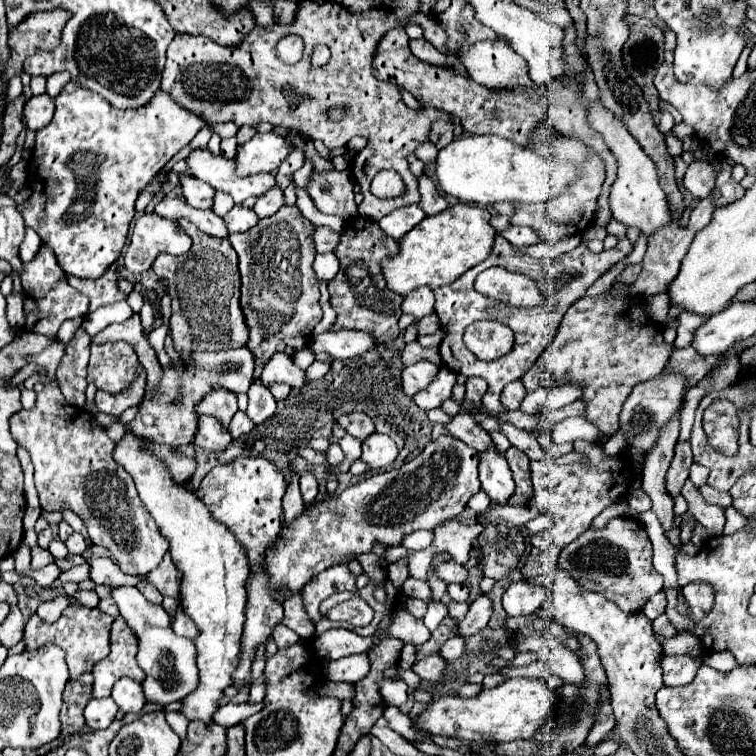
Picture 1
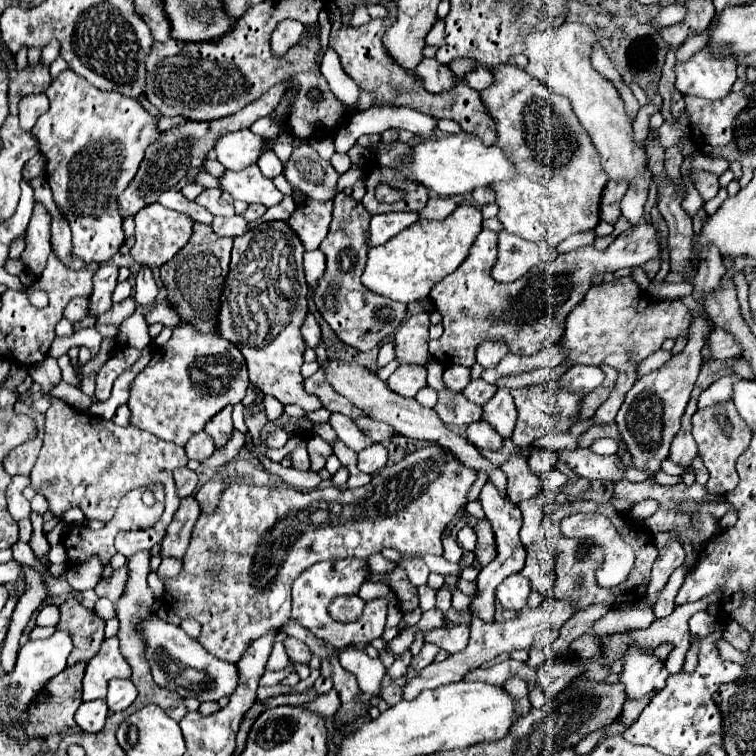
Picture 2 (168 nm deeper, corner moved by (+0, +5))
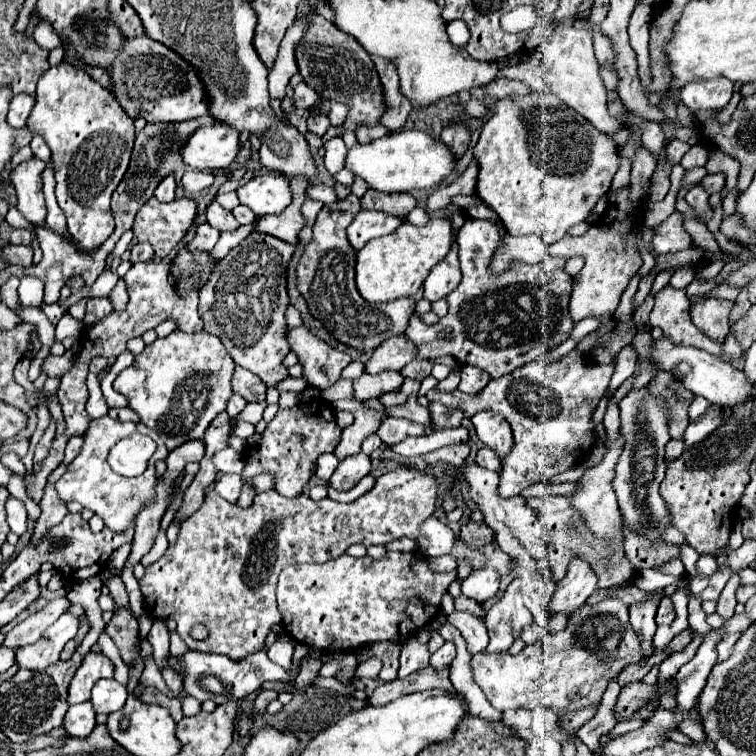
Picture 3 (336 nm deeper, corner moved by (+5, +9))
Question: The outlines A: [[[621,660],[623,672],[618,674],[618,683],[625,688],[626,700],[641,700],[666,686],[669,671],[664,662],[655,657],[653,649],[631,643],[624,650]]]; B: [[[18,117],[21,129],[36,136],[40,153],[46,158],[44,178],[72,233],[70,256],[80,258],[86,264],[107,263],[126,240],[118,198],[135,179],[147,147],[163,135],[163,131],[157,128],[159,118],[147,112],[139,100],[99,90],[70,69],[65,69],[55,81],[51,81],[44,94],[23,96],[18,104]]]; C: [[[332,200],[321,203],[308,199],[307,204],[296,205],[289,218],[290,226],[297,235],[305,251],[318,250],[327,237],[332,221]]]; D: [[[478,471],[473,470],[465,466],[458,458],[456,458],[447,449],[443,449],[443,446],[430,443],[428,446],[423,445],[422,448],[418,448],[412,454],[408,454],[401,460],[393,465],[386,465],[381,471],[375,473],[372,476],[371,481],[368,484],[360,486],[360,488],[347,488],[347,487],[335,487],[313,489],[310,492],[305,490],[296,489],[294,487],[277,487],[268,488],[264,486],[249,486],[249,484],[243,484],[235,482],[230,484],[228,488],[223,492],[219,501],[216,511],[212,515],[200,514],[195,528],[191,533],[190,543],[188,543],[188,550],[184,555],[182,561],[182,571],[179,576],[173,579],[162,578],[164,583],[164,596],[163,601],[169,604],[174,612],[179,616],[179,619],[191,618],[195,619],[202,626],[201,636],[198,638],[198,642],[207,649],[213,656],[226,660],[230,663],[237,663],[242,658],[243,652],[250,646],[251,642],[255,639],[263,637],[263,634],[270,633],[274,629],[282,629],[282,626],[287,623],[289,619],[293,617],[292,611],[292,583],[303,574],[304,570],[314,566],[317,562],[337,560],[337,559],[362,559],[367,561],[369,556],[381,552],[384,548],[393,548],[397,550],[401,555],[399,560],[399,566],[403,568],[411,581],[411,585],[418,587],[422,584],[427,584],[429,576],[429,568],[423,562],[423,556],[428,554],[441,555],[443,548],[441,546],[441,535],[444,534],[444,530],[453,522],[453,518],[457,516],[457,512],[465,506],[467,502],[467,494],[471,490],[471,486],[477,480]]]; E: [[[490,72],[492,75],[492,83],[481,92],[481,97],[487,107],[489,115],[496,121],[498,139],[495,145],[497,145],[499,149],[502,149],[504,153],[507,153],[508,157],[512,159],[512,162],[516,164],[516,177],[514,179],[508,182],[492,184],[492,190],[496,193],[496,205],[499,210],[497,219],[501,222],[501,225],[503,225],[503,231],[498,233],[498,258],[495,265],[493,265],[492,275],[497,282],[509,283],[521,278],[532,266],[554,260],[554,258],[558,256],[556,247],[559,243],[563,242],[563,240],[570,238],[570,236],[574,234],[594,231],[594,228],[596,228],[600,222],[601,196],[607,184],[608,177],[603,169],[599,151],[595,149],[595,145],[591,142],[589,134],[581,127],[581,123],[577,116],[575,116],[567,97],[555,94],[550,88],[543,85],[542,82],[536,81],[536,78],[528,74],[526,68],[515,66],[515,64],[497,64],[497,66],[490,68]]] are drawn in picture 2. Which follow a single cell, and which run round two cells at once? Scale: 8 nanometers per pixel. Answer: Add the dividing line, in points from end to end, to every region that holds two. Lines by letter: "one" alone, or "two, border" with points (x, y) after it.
A: one
B: two, border (45, 93), (49, 107), (36, 120), (30, 131)
C: one
D: one
E: two, border (503, 229), (527, 240), (546, 241), (555, 247)

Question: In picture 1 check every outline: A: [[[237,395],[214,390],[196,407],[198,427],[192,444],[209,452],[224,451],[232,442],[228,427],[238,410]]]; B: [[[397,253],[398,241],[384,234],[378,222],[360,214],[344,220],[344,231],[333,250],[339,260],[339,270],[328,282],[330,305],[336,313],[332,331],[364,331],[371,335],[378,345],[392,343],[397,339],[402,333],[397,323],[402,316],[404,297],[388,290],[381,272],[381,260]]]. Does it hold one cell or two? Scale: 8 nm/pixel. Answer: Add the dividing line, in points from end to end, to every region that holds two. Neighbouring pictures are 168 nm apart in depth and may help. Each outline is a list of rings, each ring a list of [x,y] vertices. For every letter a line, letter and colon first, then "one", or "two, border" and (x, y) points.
A: two, border (198, 414), (206, 414), (214, 418), (227, 430)
B: one

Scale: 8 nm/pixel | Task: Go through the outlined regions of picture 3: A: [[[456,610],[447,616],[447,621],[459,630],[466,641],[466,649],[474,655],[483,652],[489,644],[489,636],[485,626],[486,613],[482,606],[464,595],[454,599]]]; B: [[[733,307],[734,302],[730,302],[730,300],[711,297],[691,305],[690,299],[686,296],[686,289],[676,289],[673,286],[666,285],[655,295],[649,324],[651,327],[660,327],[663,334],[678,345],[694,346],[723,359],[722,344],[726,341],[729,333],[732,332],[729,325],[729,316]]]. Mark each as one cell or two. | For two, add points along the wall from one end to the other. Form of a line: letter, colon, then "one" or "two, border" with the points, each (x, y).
A: two, border (455, 611), (467, 611), (484, 621)
B: two, border (691, 305), (689, 307), (691, 321), (702, 332), (721, 344)

